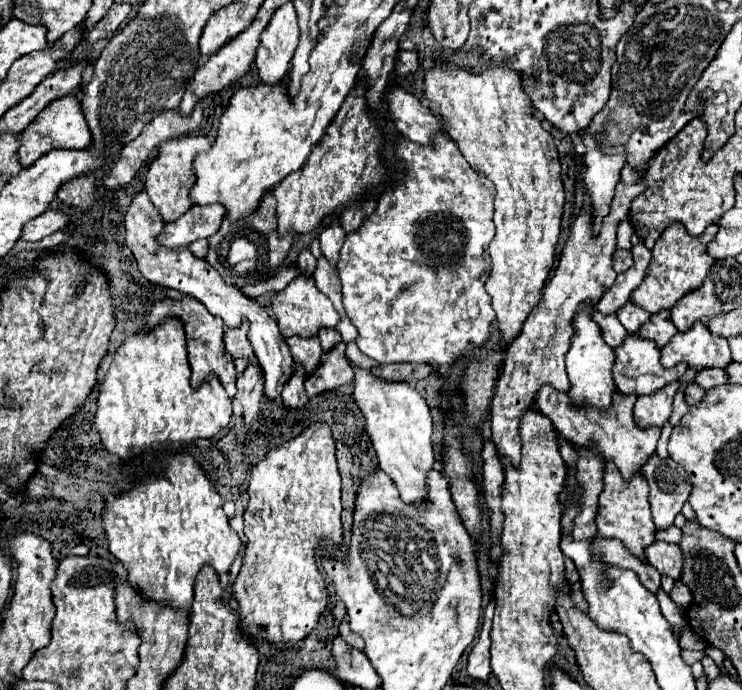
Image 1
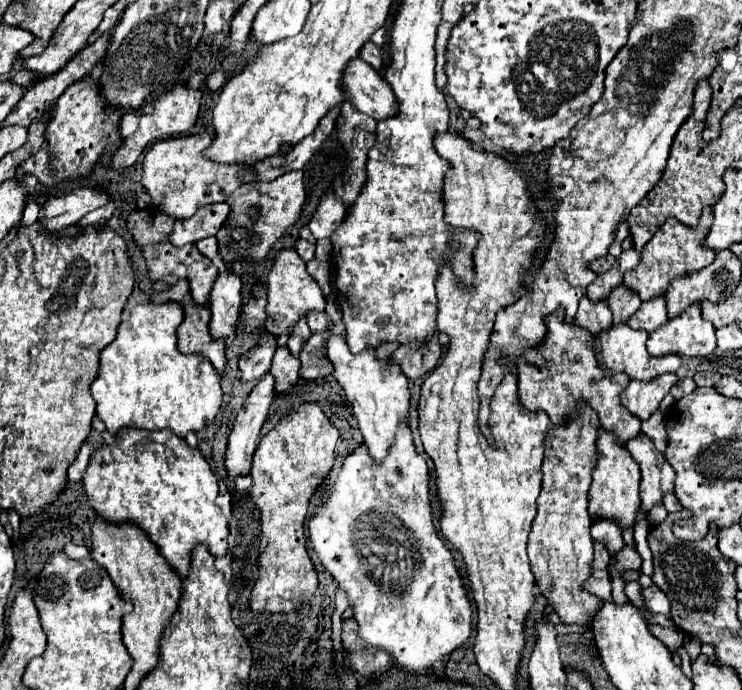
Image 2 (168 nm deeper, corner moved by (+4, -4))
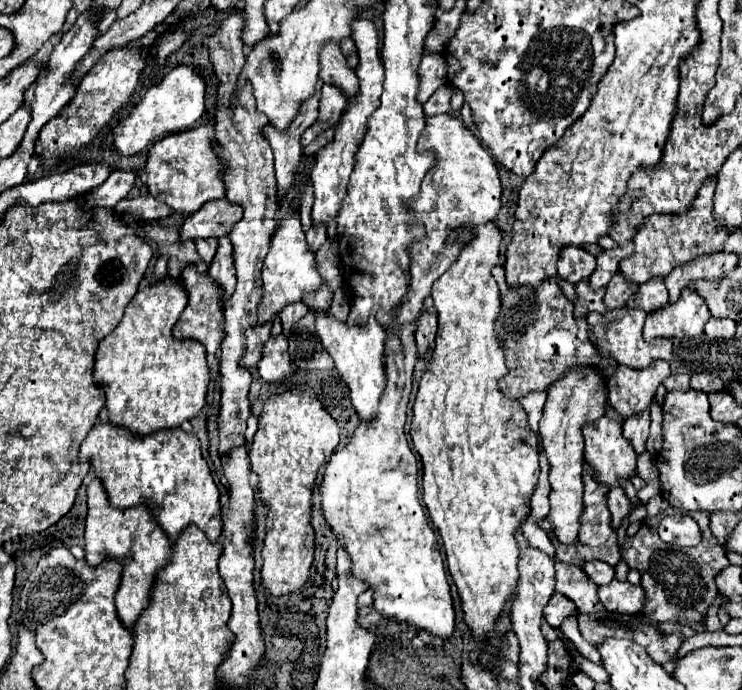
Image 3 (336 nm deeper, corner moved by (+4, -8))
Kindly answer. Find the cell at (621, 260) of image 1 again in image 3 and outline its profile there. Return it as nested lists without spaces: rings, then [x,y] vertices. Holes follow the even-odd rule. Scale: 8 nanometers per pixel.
[[[570,246],[570,248],[562,248],[556,266],[558,266],[558,276],[562,280],[576,284],[594,272],[594,264],[596,260],[590,252],[578,246]]]

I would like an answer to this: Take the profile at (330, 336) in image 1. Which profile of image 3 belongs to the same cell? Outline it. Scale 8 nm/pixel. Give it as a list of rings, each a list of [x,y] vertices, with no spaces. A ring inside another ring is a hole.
[[[322,284],[318,290],[306,292],[306,296],[302,296],[302,300],[308,304],[308,308],[312,312],[316,312],[316,310],[328,310],[330,300],[332,300],[332,292],[328,290],[326,284]]]

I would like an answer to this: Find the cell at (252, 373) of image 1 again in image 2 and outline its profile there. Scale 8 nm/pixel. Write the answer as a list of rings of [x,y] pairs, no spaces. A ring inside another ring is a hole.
[[[264,336],[258,340],[258,346],[248,350],[240,362],[238,362],[238,370],[240,370],[240,380],[260,380],[272,364],[272,356],[276,352],[276,338],[274,336]]]

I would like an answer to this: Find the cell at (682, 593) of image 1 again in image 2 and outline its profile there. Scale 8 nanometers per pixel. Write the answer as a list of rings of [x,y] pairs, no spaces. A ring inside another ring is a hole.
[[[652,584],[650,588],[642,590],[644,594],[644,600],[646,600],[646,606],[656,612],[656,614],[664,614],[664,616],[670,616],[670,600],[664,592],[660,592],[660,588],[656,584]]]

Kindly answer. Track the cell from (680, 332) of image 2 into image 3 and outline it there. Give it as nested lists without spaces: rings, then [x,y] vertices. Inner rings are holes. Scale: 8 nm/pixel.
[[[684,288],[676,302],[650,312],[644,322],[644,340],[658,336],[666,338],[696,338],[704,332],[704,324],[710,318],[708,306],[700,294]]]

